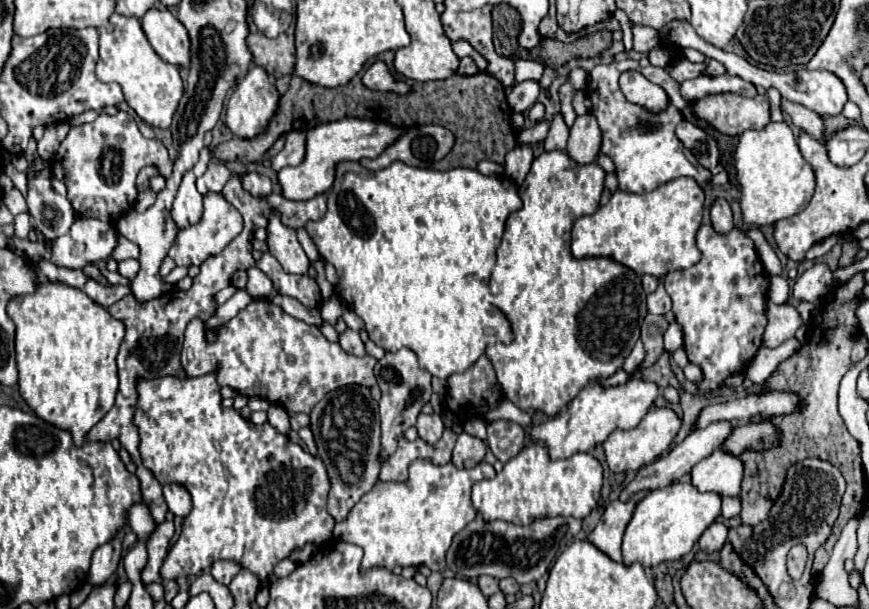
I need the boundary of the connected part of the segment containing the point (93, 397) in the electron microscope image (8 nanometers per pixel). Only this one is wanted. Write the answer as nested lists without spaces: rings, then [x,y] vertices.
[[[39,281],[33,295],[13,297],[7,305],[7,315],[17,327],[15,349],[17,349],[17,367],[19,367],[19,389],[27,405],[43,421],[57,425],[73,435],[73,443],[81,447],[89,429],[105,417],[113,407],[117,393],[117,353],[121,339],[125,335],[125,325],[109,315],[107,309],[91,301],[81,289],[67,287],[63,283]]]

